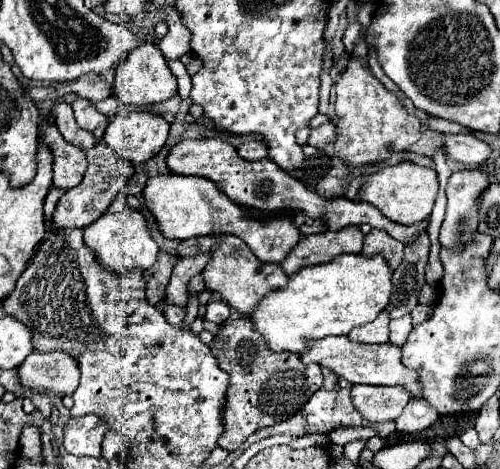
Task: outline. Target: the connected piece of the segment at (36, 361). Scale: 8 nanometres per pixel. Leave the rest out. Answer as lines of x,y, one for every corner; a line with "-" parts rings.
50,351
50,353
30,353
18,369
24,387
48,391
56,395
74,393
80,379
80,369
70,353

